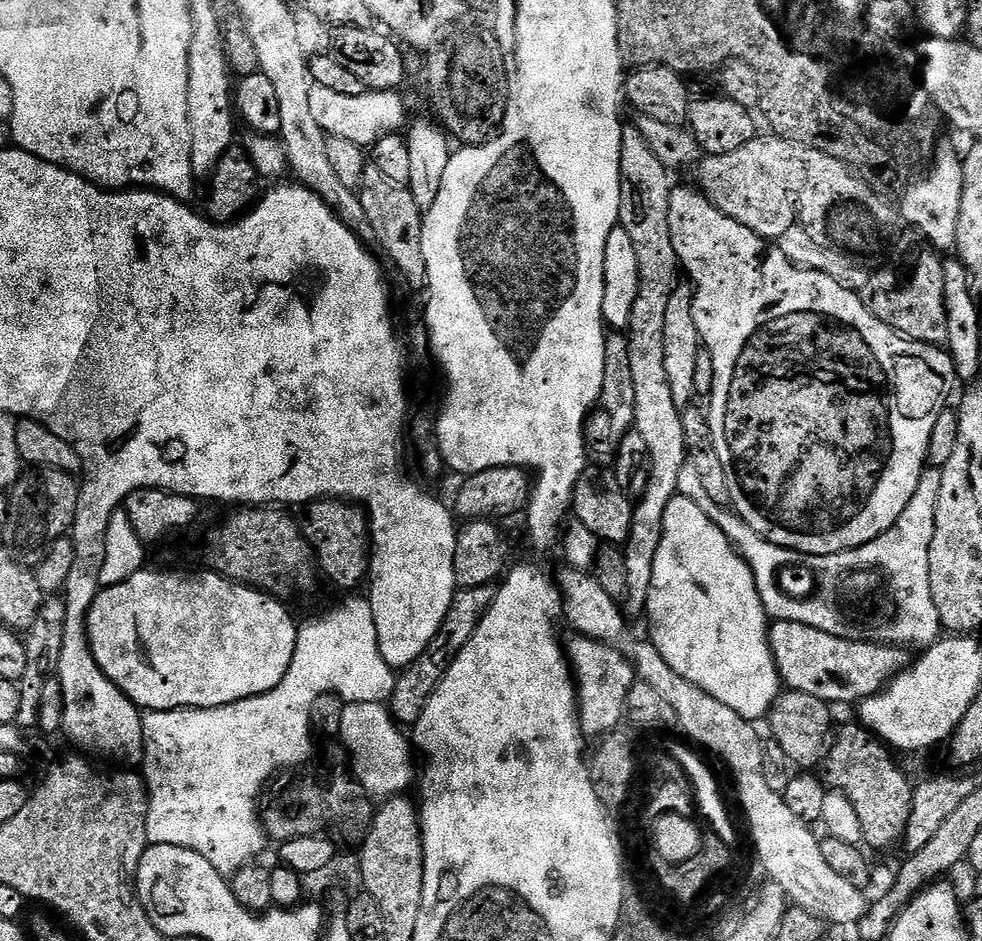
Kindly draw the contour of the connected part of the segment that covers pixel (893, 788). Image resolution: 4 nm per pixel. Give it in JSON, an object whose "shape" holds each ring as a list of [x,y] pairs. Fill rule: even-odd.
{"shape":[[[859,723],[844,724],[835,729],[834,735],[831,737],[830,743],[826,749],[826,755],[822,761],[822,779],[829,789],[839,790],[846,794],[846,798],[850,798],[850,802],[854,806],[854,814],[858,814],[858,822],[862,822],[862,834],[864,835],[863,843],[869,844],[872,848],[888,848],[891,844],[899,845],[904,838],[904,831],[910,822],[910,806],[912,805],[912,789],[914,787],[913,781],[908,781],[908,776],[895,764],[894,761],[888,757],[889,749],[873,733],[869,732],[867,728],[861,726]]]}

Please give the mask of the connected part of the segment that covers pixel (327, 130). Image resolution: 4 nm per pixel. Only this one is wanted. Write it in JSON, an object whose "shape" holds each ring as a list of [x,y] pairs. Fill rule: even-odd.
{"shape":[[[313,84],[310,90],[310,111],[323,132],[328,136],[346,138],[361,146],[371,146],[389,134],[396,134],[405,127],[404,100],[399,91],[369,92],[362,94],[338,94],[327,86]]]}

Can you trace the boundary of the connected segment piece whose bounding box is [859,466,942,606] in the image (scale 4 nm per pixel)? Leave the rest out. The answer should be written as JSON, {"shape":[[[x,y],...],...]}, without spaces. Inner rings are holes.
{"shape":[[[925,467],[918,482],[918,490],[914,490],[914,498],[910,498],[910,506],[902,510],[902,518],[890,526],[888,532],[883,532],[879,540],[862,546],[859,549],[864,560],[883,564],[890,568],[901,583],[901,588],[912,595],[913,605],[927,606],[932,602],[930,594],[930,542],[934,542],[934,522],[938,506],[938,490],[942,490],[942,474],[940,469]]]}

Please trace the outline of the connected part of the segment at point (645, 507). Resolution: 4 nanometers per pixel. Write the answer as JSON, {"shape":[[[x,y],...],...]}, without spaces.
{"shape":[[[635,126],[625,127],[620,159],[622,198],[618,227],[626,230],[634,245],[634,255],[638,258],[640,271],[638,298],[634,298],[634,308],[630,310],[626,335],[630,346],[630,371],[634,377],[634,430],[642,434],[646,446],[650,446],[652,459],[648,488],[635,501],[632,510],[632,529],[624,553],[628,575],[626,612],[629,617],[636,616],[639,612],[641,615],[648,607],[654,554],[658,554],[658,542],[662,542],[662,514],[666,514],[666,506],[670,506],[670,502],[678,494],[676,483],[679,472],[688,460],[680,416],[682,410],[674,404],[669,379],[666,378],[663,341],[668,299],[672,297],[672,289],[677,287],[679,280],[676,279],[682,276],[680,259],[674,250],[674,242],[670,242],[670,194],[674,181],[668,176],[671,176],[670,169],[662,166],[658,158],[654,158],[647,142],[640,137],[640,131]]]}

